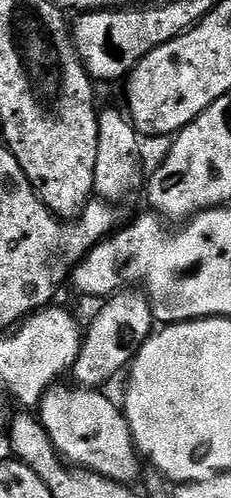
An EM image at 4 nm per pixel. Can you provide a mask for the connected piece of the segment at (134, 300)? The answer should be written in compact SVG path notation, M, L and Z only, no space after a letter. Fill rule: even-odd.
M124 289L110 296L104 303L107 304L92 317L91 324L88 327L86 324L79 356L75 359L73 374L79 382L76 384L83 389L102 388L102 383L109 382L118 371L126 372L135 354L153 334L151 304L148 303L146 294L135 289Z

